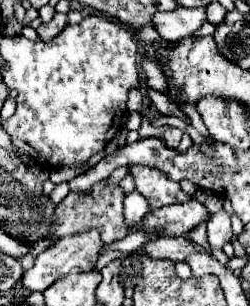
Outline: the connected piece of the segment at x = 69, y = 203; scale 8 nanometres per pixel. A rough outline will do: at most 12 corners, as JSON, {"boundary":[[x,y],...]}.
{"boundary":[[95,184],[55,206],[51,236],[95,228],[105,244],[127,234],[121,186]]}

